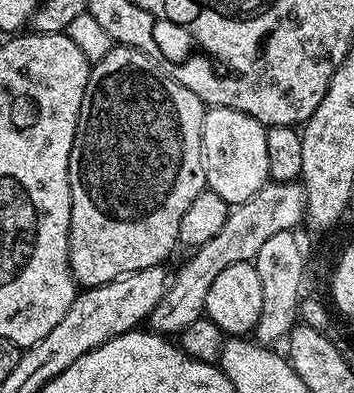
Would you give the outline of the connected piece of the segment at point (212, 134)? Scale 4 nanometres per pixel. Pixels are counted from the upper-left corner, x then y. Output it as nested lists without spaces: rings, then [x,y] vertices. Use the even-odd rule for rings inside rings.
[[[227,106],[207,109],[202,116],[202,163],[206,184],[228,204],[241,204],[256,196],[267,185],[267,127],[239,110]]]

